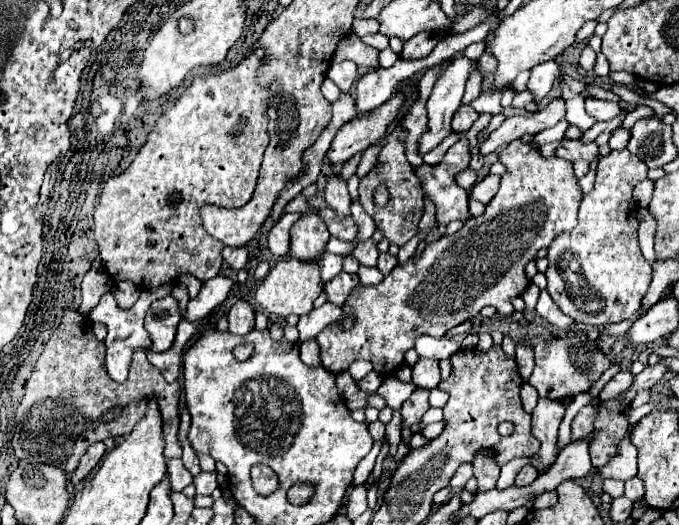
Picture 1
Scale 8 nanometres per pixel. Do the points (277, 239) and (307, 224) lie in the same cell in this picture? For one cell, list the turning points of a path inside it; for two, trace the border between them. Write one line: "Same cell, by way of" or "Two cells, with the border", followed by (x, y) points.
Two cells, with the border (288, 255), (291, 249), (291, 228), (293, 227), (293, 224), (301, 217), (301, 213)

